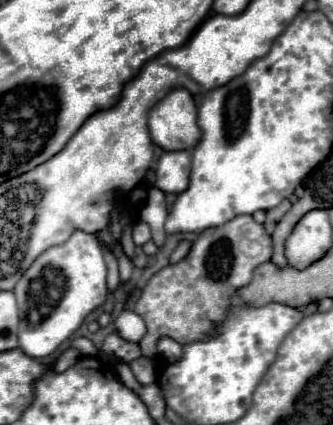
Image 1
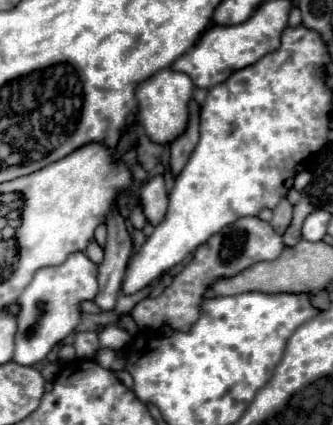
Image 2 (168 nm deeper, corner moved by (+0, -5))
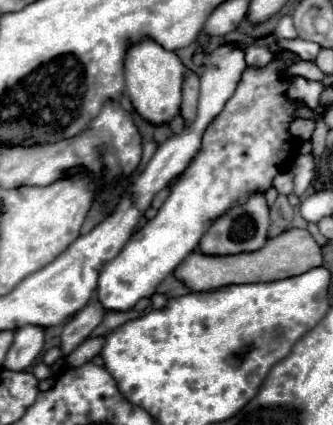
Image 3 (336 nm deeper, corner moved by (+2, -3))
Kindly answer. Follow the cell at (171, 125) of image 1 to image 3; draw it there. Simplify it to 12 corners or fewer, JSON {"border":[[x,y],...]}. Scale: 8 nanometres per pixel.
{"border":[[150,37],[126,49],[126,93],[154,125],[180,113],[186,67]]}

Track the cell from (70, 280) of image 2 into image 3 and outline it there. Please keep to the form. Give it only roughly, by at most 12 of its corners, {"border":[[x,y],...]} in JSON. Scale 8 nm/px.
{"border":[[42,327],[14,333],[4,369],[28,369],[44,347]]}

